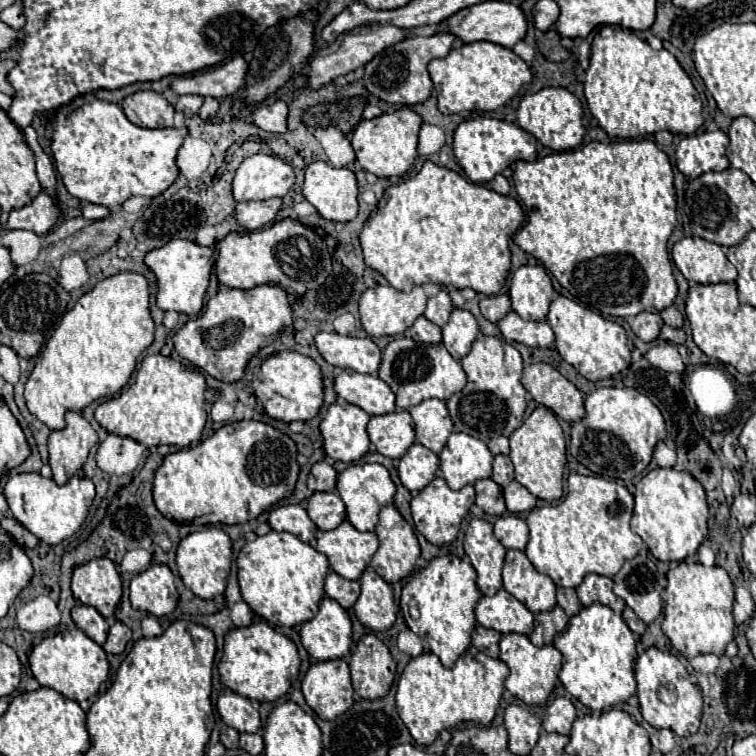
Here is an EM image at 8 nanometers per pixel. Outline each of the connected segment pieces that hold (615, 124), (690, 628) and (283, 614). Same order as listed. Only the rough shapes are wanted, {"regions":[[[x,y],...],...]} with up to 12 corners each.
{"regions":[[[604,25],[585,99],[609,137],[695,133],[675,55]],[[687,559],[667,573],[663,633],[687,659],[721,657],[735,585]],[[271,531],[237,557],[247,605],[275,627],[315,617],[329,561]]]}

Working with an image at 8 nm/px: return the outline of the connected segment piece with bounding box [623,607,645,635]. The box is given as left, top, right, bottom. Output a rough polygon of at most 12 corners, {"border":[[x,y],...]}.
{"border":[[625,607],[623,619],[635,635],[643,635],[645,623]]}

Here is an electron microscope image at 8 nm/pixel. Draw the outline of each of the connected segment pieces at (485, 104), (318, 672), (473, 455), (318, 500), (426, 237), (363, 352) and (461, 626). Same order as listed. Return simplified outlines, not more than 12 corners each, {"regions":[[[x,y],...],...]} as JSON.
{"regions":[[[467,43],[429,63],[443,115],[495,111],[533,75],[511,49]],[[343,659],[311,665],[303,679],[307,705],[335,719],[353,705]],[[451,433],[439,459],[451,489],[491,477],[481,439]],[[313,493],[307,501],[311,521],[335,529],[347,515],[337,493]],[[425,161],[359,241],[391,287],[495,295],[525,213]],[[319,333],[323,359],[375,375],[381,349],[371,339]],[[435,557],[401,593],[407,627],[445,667],[471,645],[475,569]]]}

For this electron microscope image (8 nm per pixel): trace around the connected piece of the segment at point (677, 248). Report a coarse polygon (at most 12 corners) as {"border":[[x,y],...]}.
{"border":[[701,237],[677,241],[671,257],[687,281],[737,279],[723,247]]}

